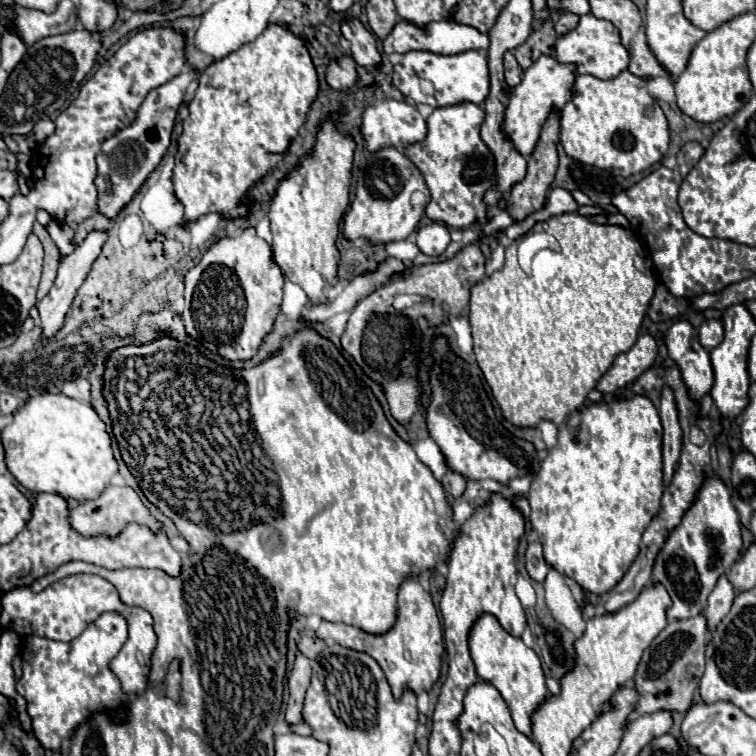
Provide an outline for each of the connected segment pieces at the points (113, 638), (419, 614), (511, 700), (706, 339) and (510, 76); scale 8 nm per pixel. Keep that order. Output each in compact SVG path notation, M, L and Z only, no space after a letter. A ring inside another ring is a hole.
M104 612L72 642L56 642L40 636L26 638L22 650L24 674L18 680L16 690L26 698L26 712L32 718L32 732L44 748L60 750L62 738L70 738L88 712L96 712L96 708L116 708L120 700L126 700L120 682L108 668L108 662L120 652L126 638L126 620L116 612Z
M408 574L398 590L398 616L390 630L384 634L368 634L356 626L350 624L334 624L334 622L322 622L316 630L318 638L334 638L338 644L366 652L370 654L380 668L384 670L392 694L396 698L402 696L404 690L412 690L414 694L420 694L424 690L430 690L432 684L440 676L440 656L444 652L442 642L442 628L438 620L438 612L434 608L430 592L426 592L420 584L420 578L416 574Z
M480 614L480 618L474 622L468 638L470 656L474 660L476 672L482 680L488 680L498 688L502 694L506 706L510 708L512 720L520 732L526 736L532 736L530 730L530 714L544 702L548 696L548 688L544 684L544 672L540 666L540 658L532 648L528 648L520 638L510 636L492 614Z
M704 320L700 330L700 344L706 348L706 350L712 350L714 346L720 344L720 340L724 338L724 328L722 328L722 322L720 320Z
M512 52L504 54L504 72L506 72L506 82L508 82L510 88L514 88L514 86L518 86L522 82L522 72L524 70L520 68L520 64L516 62Z

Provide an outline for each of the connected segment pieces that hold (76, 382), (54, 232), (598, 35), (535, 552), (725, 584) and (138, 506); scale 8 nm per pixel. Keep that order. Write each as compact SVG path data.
M80 376L64 382L62 392L64 392L68 398L76 398L76 400L90 402L90 384L88 384L88 380L84 380L84 378L80 378Z
M52 220L52 222L46 226L46 230L50 232L52 240L54 240L54 242L56 242L56 246L60 248L62 256L64 256L64 254L68 254L68 252L72 252L72 248L74 248L74 244L72 244L72 234L74 234L74 230L72 230L70 226L60 224L60 222Z
M584 14L574 30L570 30L568 34L564 34L556 40L554 48L556 48L554 58L558 62L574 64L576 74L590 74L600 80L616 78L622 70L628 68L628 60L630 60L628 50L620 42L620 34L618 34L616 26L608 20L600 20L592 14Z
M532 542L528 546L528 550L526 550L526 570L528 570L532 580L544 582L550 566L546 564L546 560L542 556L542 544L540 542Z
M722 576L718 580L716 588L712 590L712 594L708 596L708 604L706 604L706 610L704 610L704 616L706 616L706 622L708 622L708 632L710 634L716 630L716 626L728 614L728 610L732 606L732 600L734 600L734 590L732 590L728 578Z
M106 488L96 500L88 500L84 504L80 504L78 508L70 510L70 524L72 528L76 528L82 536L94 536L94 534L110 534L114 536L116 532L120 532L124 528L124 524L148 524L154 532L158 532L158 524L156 520L150 516L148 508L142 504L140 496L136 494L136 490L132 488Z

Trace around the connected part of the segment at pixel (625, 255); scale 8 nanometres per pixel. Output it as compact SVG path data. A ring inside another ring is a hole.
M576 212L550 216L540 228L558 240L560 252L538 256L538 262L534 262L534 270L528 276L518 264L516 240L506 248L504 268L476 284L470 296L476 362L504 412L504 418L514 426L536 426L540 420L562 424L570 412L578 410L600 376L612 366L614 358L636 342L656 288L656 278L652 274L634 268L634 258L642 246L628 228L596 224Z

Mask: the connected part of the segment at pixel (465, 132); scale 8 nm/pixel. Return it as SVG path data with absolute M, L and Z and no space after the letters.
M460 102L444 108L434 108L428 116L428 134L422 142L414 142L404 148L404 154L420 168L424 174L426 186L430 188L432 200L426 206L428 218L434 222L444 222L446 226L454 228L470 228L478 220L486 220L488 206L482 202L482 194L494 184L494 160L492 152L488 152L486 144L480 140L480 124L484 120L484 110L472 102Z

